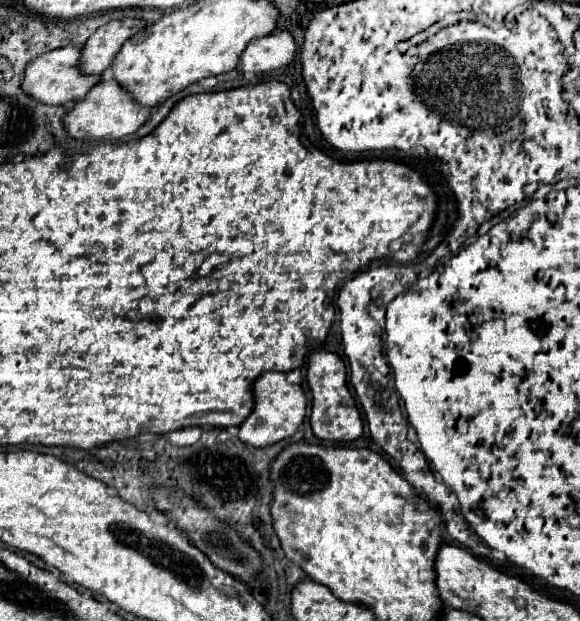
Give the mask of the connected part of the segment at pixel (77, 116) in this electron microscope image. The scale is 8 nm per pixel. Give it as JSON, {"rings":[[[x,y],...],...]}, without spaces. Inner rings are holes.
{"rings":[[[111,68],[101,73],[101,79],[86,93],[86,97],[74,101],[74,107],[68,109],[62,117],[66,133],[80,141],[112,141],[124,135],[134,133],[150,117],[148,107],[138,107],[132,97],[116,83]]]}

